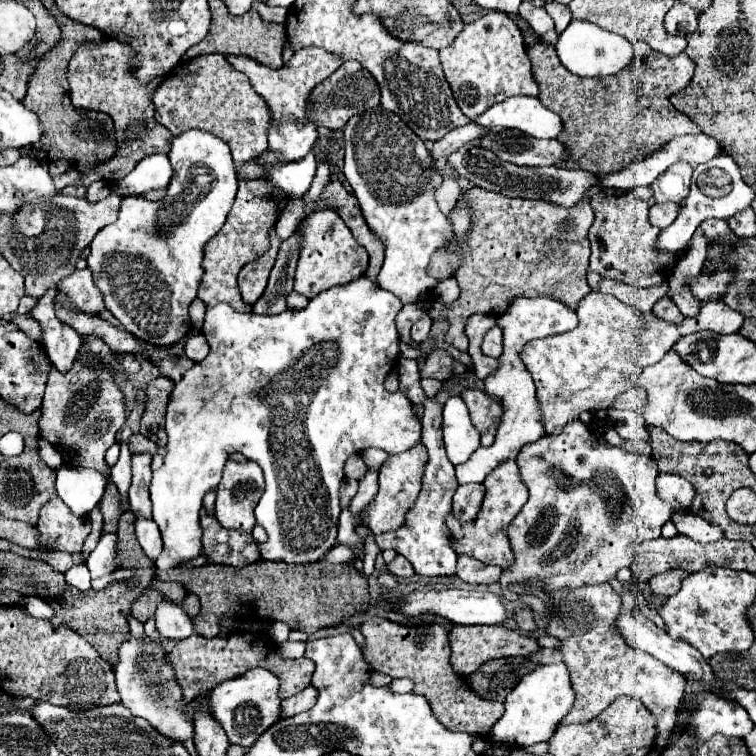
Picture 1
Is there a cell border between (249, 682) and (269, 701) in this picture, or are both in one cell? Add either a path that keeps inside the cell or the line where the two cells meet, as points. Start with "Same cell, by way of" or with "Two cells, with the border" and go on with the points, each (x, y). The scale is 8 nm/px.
Same cell, by way of (258, 691), (266, 703)

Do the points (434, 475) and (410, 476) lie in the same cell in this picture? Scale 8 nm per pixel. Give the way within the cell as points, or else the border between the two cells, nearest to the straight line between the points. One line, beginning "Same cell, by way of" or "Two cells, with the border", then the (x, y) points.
Two cells, with the border (374, 535), (398, 530), (405, 523), (406, 513), (416, 502), (422, 488), (422, 475), (428, 462), (428, 452), (421, 441)

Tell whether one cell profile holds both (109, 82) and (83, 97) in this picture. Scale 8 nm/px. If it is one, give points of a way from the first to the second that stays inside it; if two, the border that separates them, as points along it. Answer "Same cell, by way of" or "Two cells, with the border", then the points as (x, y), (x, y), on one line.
Same cell, by way of (95, 87)

